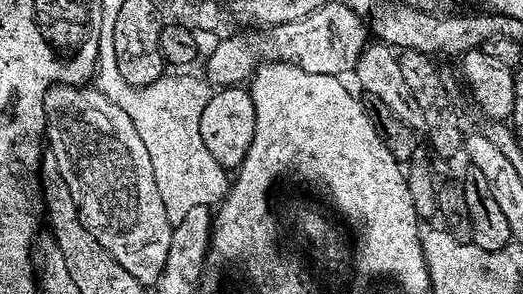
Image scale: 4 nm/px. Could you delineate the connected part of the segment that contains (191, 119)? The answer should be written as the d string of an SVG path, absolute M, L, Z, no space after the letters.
M163 73L156 81L152 81L143 87L119 86L118 92L113 92L115 103L128 113L132 125L136 125L136 133L140 133L140 139L144 141L144 149L152 161L152 173L156 177L156 189L162 198L162 204L166 207L167 216L171 220L179 221L190 209L205 203L214 205L223 198L228 187L228 179L224 172L223 164L214 158L214 154L206 147L202 140L200 129L200 113L204 113L204 105L208 105L212 94L212 87L205 78L197 79L190 73Z

